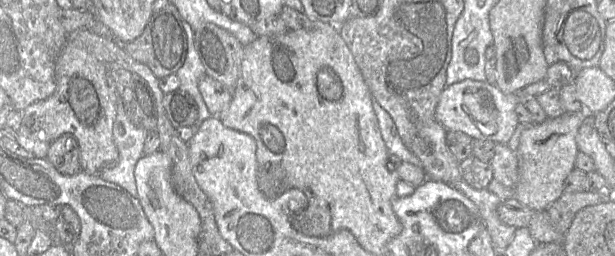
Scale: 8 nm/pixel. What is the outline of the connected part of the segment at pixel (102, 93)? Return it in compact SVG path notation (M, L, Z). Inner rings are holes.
M67 41L56 61L55 82L56 88L51 96L33 103L22 111L22 124L49 143L65 134L73 135L79 145L81 172L99 175L103 171L113 168L117 164L119 157L113 137L118 95L107 64L88 53L84 48L72 45L71 42Z

